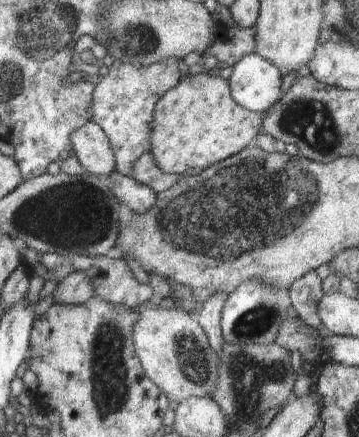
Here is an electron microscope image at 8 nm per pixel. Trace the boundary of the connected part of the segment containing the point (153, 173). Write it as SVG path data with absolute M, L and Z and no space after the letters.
M145 153L136 160L132 177L139 183L148 186L156 194L169 190L182 180L184 175L166 173L159 168L156 158L151 153Z

